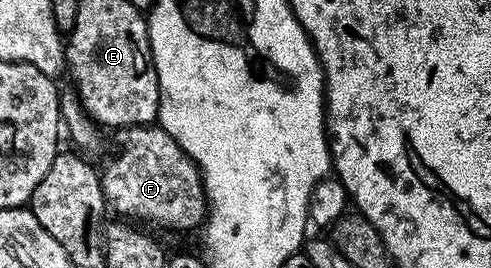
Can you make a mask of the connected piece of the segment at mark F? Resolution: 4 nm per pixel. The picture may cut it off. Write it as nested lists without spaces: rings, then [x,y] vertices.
[[[160,125],[131,126],[122,129],[120,134],[117,166],[125,170],[125,178],[102,177],[106,203],[129,220],[142,218],[173,230],[193,230],[197,225],[198,229],[207,218],[207,195],[197,163]]]

